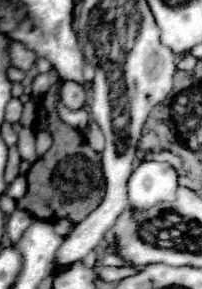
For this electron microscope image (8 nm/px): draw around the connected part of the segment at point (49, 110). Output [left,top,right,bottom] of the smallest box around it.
[18,82,104,222]

